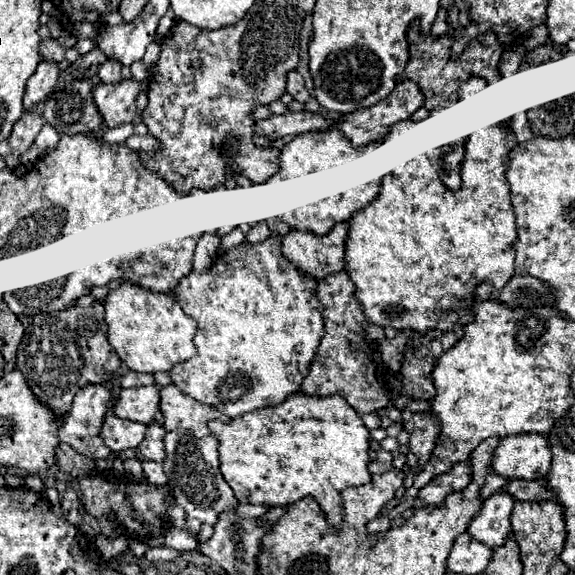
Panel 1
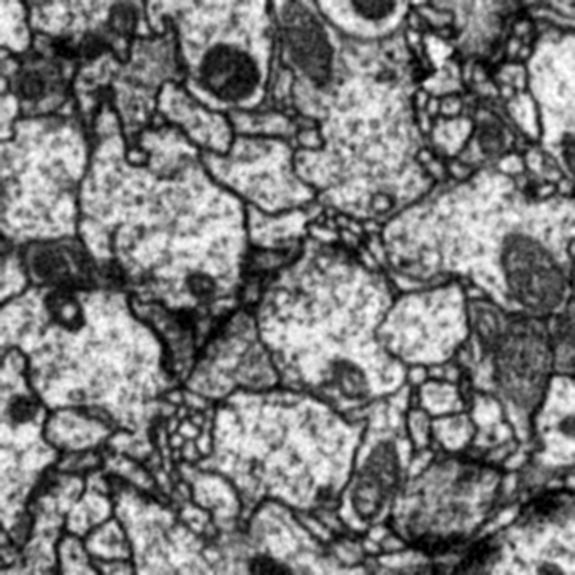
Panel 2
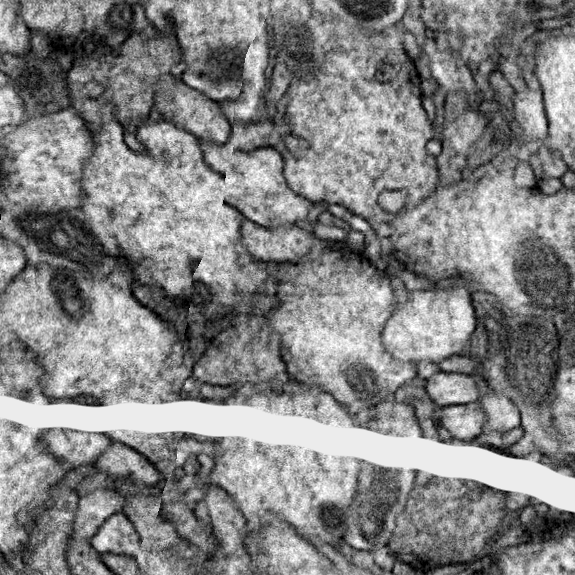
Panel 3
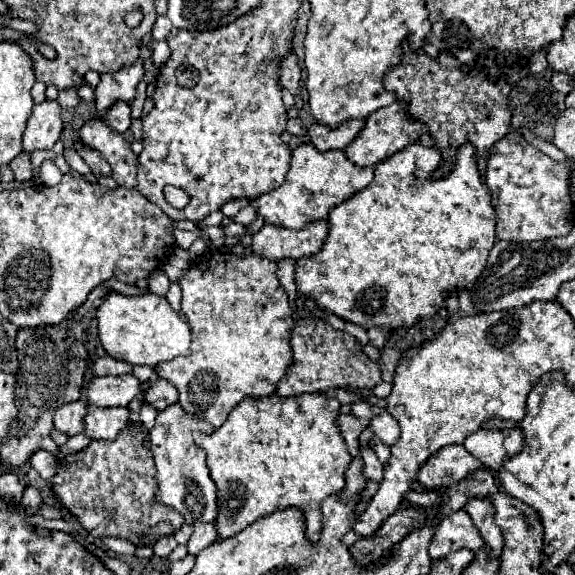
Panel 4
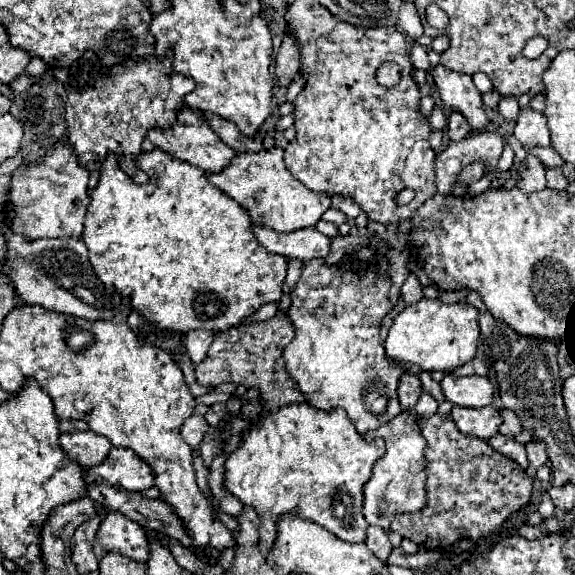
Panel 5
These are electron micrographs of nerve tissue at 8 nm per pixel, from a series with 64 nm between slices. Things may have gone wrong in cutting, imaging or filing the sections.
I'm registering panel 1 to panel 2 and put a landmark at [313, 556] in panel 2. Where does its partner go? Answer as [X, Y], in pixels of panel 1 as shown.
[257, 555]

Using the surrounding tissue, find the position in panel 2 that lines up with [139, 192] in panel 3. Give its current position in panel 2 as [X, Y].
[140, 211]

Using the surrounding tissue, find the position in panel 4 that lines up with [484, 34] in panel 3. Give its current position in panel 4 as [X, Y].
[90, 38]

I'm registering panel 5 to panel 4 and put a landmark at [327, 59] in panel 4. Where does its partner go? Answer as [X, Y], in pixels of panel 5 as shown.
[247, 59]

